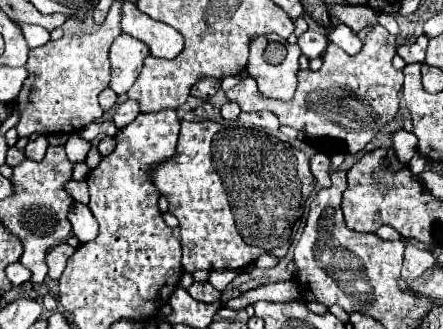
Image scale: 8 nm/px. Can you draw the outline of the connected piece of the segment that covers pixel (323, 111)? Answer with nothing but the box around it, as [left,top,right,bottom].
[226,25,404,155]

